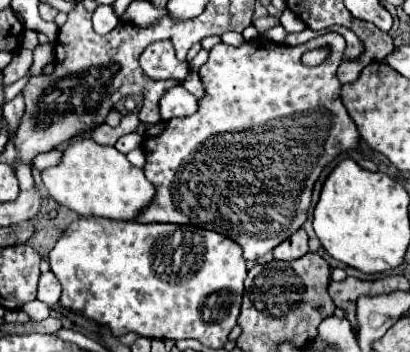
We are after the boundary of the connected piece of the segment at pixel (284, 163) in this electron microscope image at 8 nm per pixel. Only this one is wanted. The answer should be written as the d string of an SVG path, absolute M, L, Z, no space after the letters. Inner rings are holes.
M328 31L324 35L318 35L314 39L310 39L308 43L296 45L296 47L288 47L282 43L272 43L268 39L254 39L248 41L240 47L230 47L226 43L218 43L216 47L210 49L210 57L208 61L200 67L198 75L202 79L204 85L204 97L198 101L198 111L190 117L174 117L164 121L164 127L158 135L144 135L144 143L142 143L142 151L146 155L146 165L144 165L144 175L148 177L148 181L156 187L156 195L150 201L148 207L144 207L140 211L140 215L136 217L136 221L140 223L178 223L178 225L196 225L200 229L210 229L216 231L220 235L226 235L228 239L236 241L242 249L244 249L244 259L258 259L262 255L266 255L268 251L272 251L278 243L286 241L294 231L298 231L304 221L306 221L306 211L310 207L310 197L312 197L312 187L314 181L318 179L318 175L322 173L322 169L342 151L354 149L358 145L358 131L356 125L352 121L352 117L348 115L346 107L340 101L340 89L342 83L336 77L336 69L342 61L346 49L346 41L340 33L336 31ZM328 45L332 49L332 55L318 67L306 67L300 57L304 51L310 51L314 47L324 47Z

